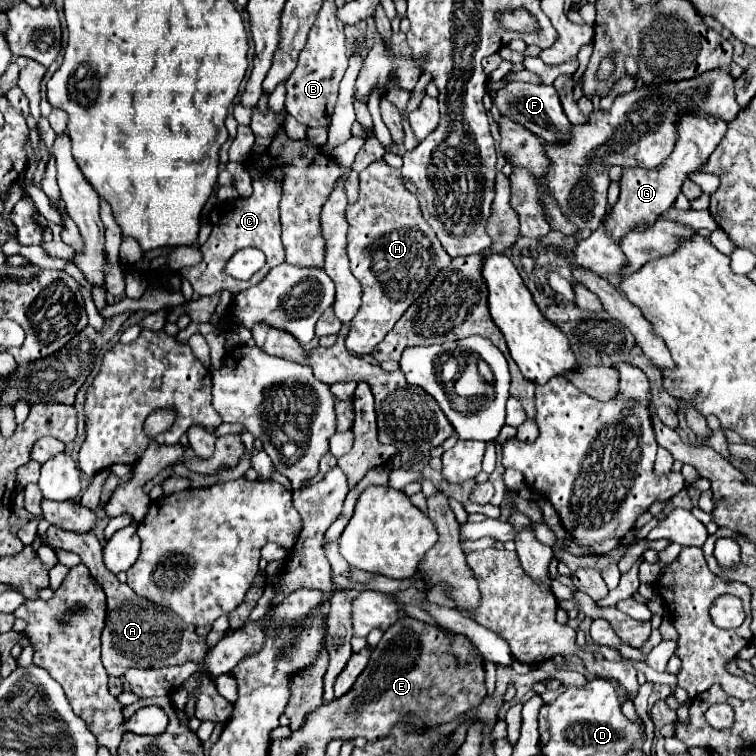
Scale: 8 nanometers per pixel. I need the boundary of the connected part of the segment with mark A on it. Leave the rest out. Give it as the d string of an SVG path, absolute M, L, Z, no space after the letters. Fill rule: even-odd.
M54 525L48 527L48 545L78 553L82 563L90 569L92 577L102 585L108 597L108 621L102 631L102 663L112 677L122 677L128 667L166 667L182 665L186 661L204 663L210 647L206 639L196 635L194 627L172 615L172 611L158 609L148 599L136 595L126 583L120 583L104 565L104 551L94 533L70 533Z

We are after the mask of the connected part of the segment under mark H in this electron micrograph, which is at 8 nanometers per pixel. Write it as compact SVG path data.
M382 159L360 173L360 197L346 209L346 219L350 225L350 271L362 285L362 305L350 321L346 347L356 355L368 355L392 331L404 311L432 285L436 273L450 265L452 257L422 217L420 201L404 187L400 171L388 167Z

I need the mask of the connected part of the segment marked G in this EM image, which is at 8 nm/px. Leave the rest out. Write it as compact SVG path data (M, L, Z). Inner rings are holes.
M680 113L680 119L676 123L676 147L670 153L670 157L656 169L640 169L640 167L622 167L622 179L620 179L620 199L610 211L610 219L606 223L608 233L612 239L620 241L624 233L628 233L638 223L652 225L656 217L670 209L682 189L682 183L686 181L690 171L700 171L700 167L706 163L710 153L716 149L716 145L722 141L724 133L728 129L728 123L714 115L700 115L700 113Z

